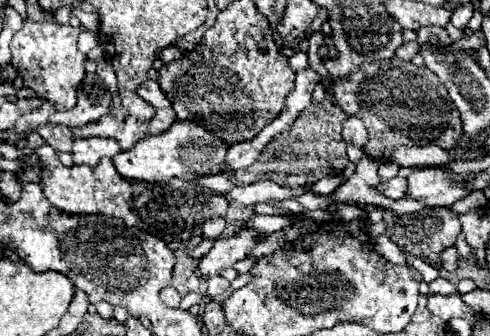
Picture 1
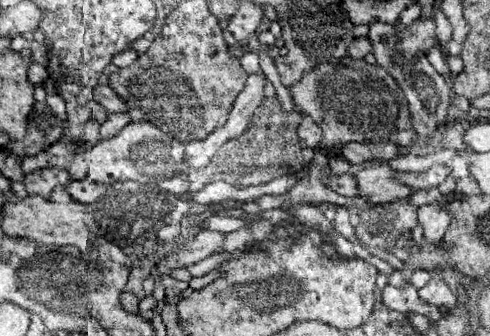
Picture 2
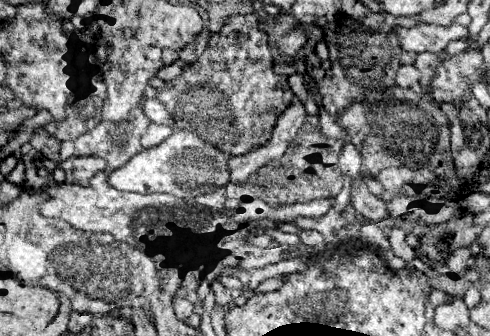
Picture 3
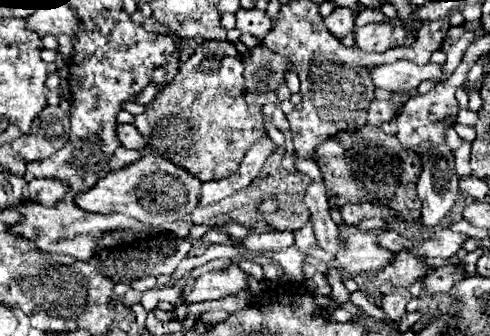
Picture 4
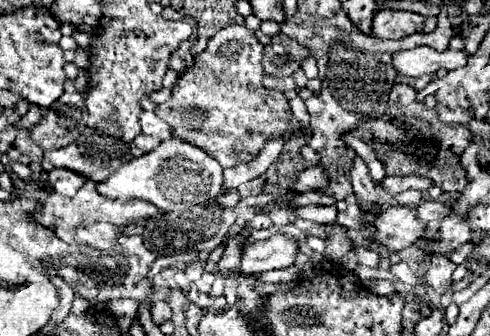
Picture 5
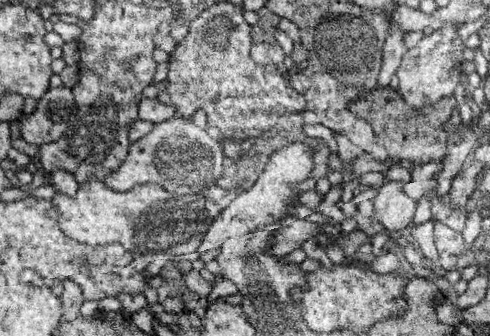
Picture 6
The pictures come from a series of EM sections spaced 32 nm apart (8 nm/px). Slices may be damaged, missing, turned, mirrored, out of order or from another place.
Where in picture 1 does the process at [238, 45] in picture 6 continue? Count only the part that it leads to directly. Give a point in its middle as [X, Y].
[235, 107]

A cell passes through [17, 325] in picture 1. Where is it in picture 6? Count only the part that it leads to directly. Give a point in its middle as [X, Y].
[4, 320]

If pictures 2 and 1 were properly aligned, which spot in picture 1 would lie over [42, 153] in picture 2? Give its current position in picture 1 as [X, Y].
[90, 124]

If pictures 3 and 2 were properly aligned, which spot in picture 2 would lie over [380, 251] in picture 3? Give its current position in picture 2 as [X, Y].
[324, 234]

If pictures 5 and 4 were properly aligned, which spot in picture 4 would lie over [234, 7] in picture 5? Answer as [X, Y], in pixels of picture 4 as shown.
[216, 20]

